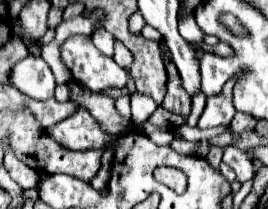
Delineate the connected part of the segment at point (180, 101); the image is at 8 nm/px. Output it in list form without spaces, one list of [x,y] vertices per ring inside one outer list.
[[[164,55],[164,63],[166,63],[166,71],[168,71],[168,83],[166,83],[166,97],[162,101],[162,107],[188,117],[190,95],[180,87],[180,75],[176,75],[176,67],[168,55]]]

